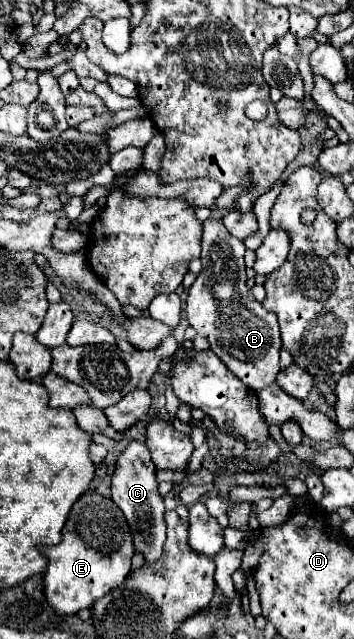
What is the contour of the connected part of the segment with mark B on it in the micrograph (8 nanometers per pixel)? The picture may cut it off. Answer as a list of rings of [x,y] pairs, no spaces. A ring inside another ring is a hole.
[[[218,219],[204,221],[204,235],[202,235],[202,271],[198,273],[198,279],[188,289],[186,299],[186,319],[196,329],[198,335],[206,337],[210,343],[210,349],[222,359],[222,363],[250,389],[262,389],[270,383],[274,383],[276,373],[280,371],[278,353],[282,349],[280,343],[280,327],[276,321],[276,315],[266,311],[252,295],[252,291],[246,287],[246,265],[244,265],[244,243],[228,233],[228,229]]]

